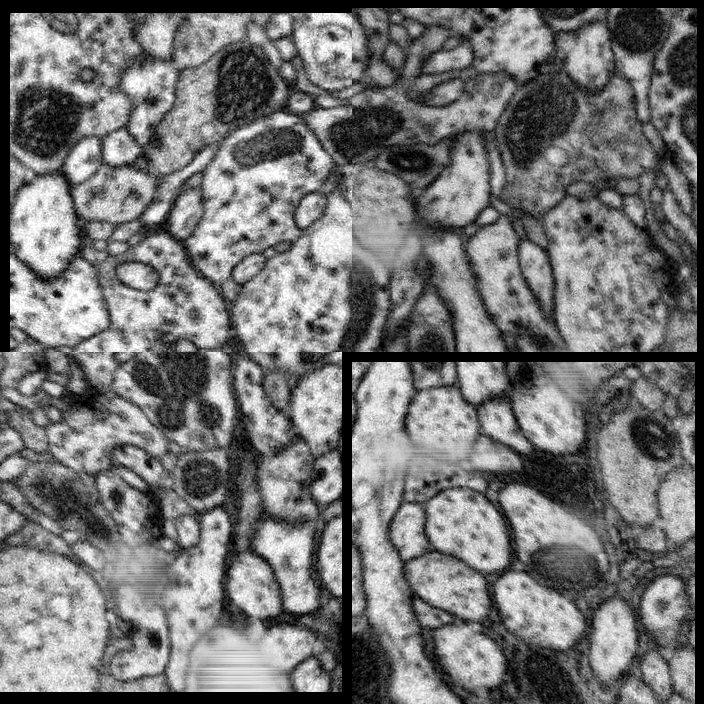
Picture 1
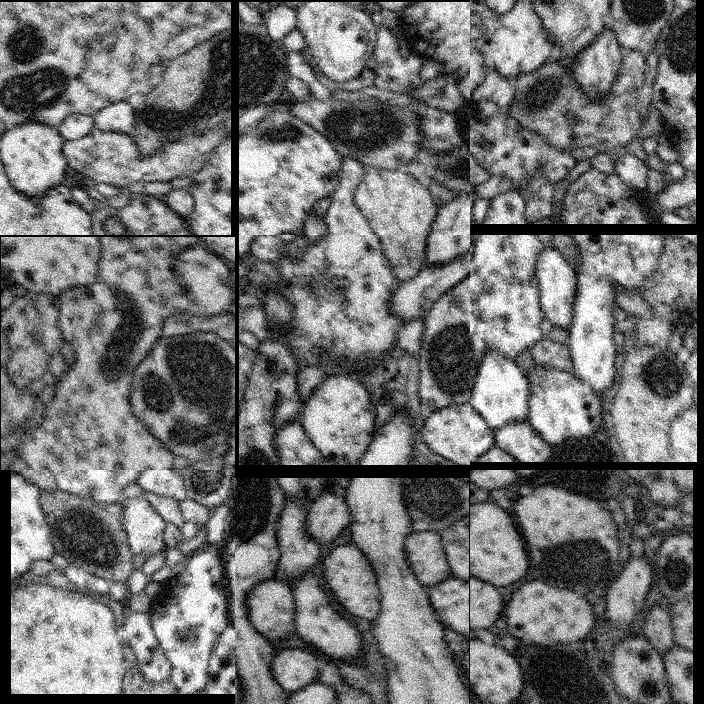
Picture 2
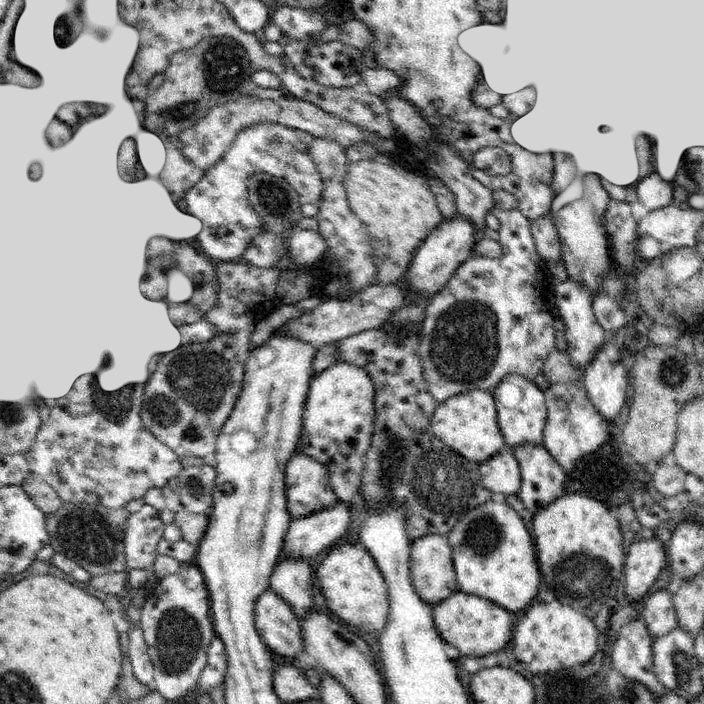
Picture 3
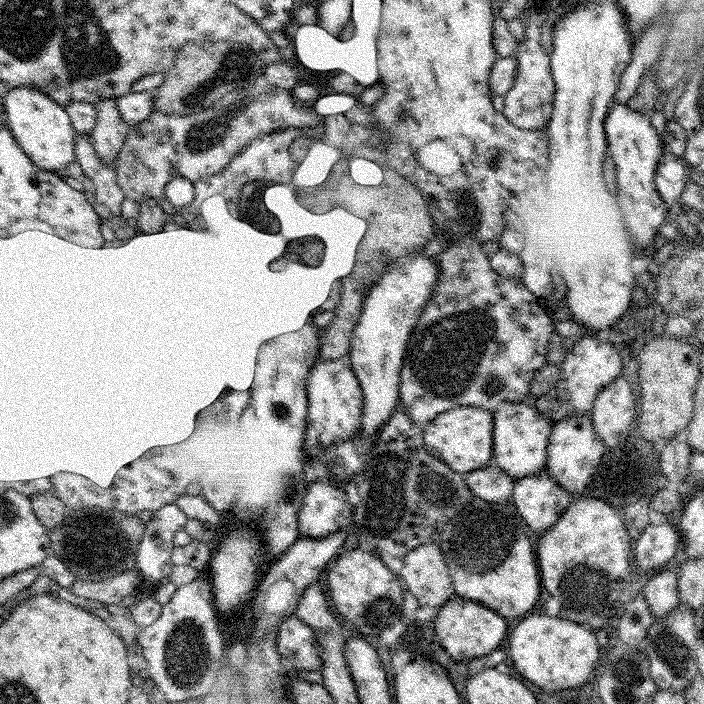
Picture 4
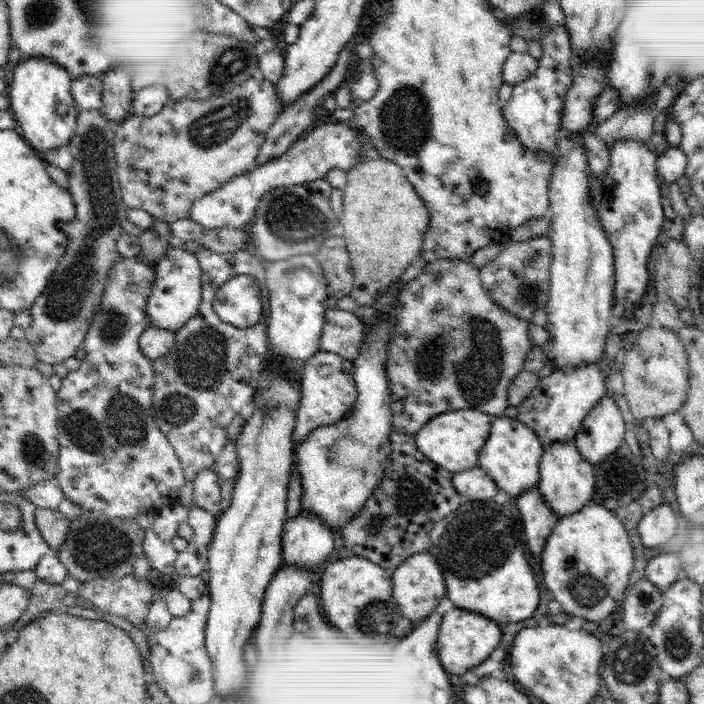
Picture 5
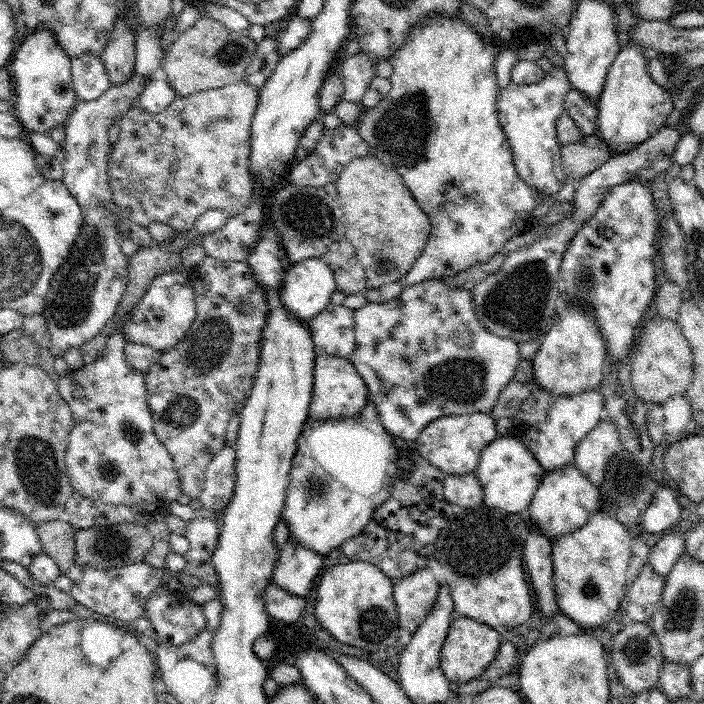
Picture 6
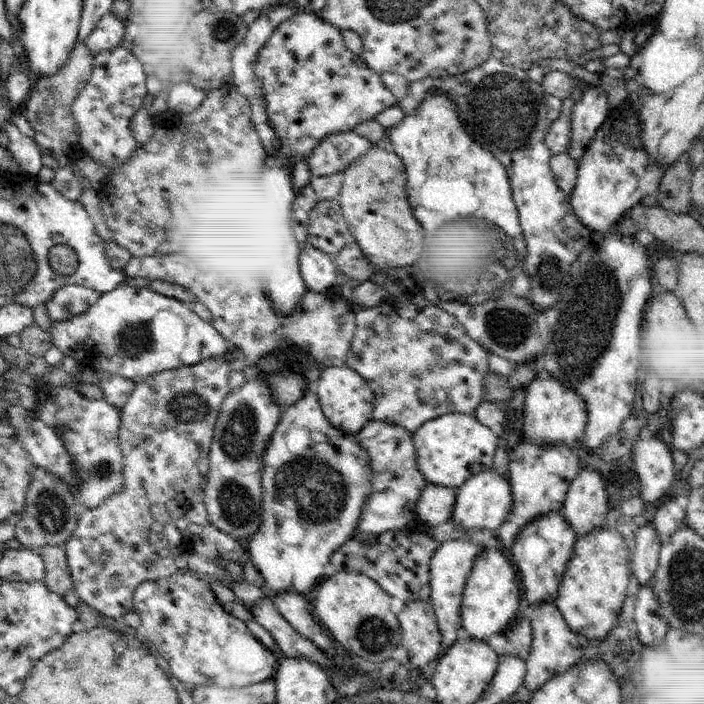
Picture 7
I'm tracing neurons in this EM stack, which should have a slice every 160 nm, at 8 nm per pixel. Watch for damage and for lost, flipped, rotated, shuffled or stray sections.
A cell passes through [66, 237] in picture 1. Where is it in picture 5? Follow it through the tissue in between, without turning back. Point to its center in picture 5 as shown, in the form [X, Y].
[42, 103]

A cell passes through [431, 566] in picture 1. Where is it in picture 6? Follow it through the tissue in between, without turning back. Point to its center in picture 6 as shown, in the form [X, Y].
[471, 647]

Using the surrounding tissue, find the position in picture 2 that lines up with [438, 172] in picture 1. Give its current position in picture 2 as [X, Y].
[455, 172]

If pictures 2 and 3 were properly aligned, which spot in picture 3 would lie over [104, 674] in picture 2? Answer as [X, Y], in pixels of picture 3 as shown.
[98, 652]

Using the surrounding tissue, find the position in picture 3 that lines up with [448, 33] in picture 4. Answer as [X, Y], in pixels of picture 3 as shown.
[438, 41]

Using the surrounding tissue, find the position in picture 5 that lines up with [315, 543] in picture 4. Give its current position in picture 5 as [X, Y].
[309, 546]

